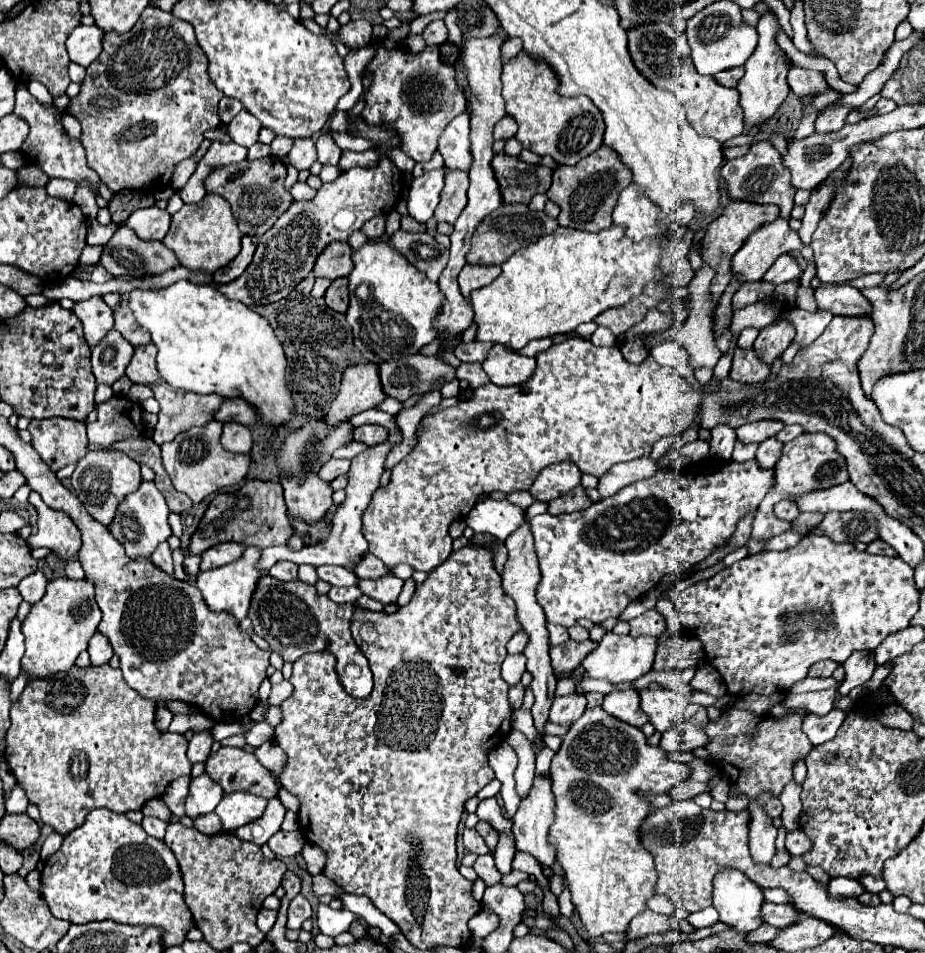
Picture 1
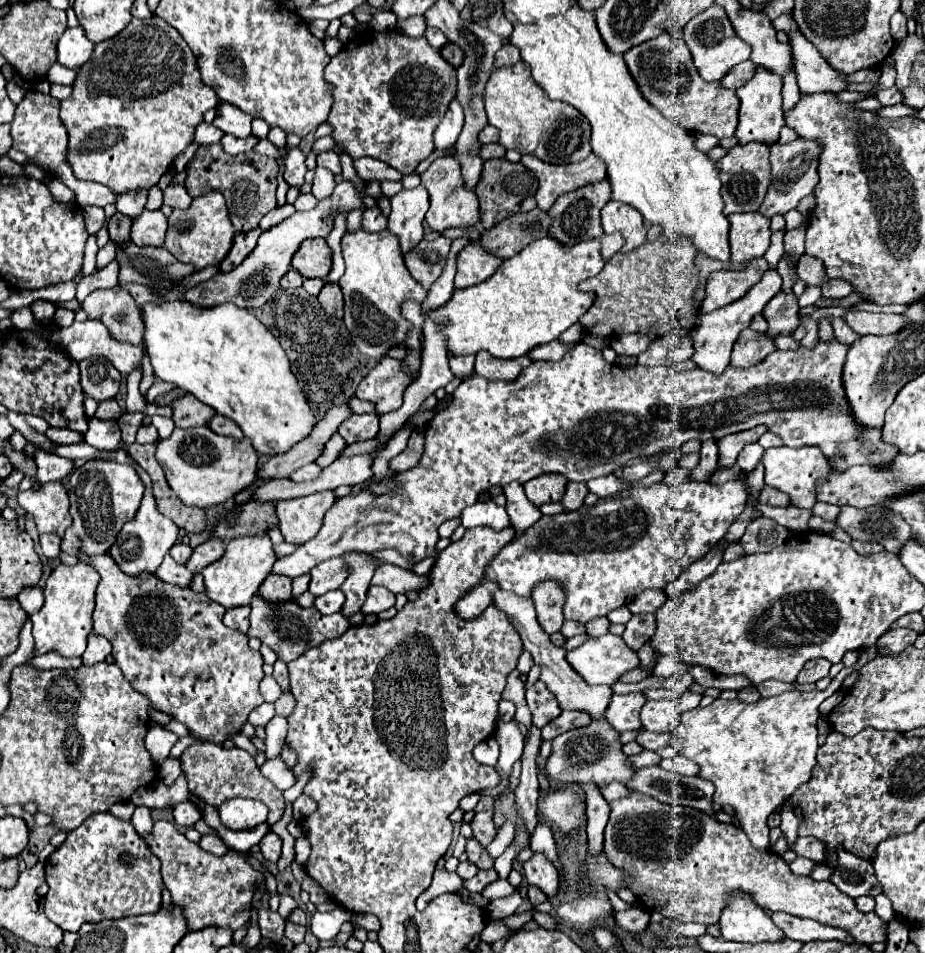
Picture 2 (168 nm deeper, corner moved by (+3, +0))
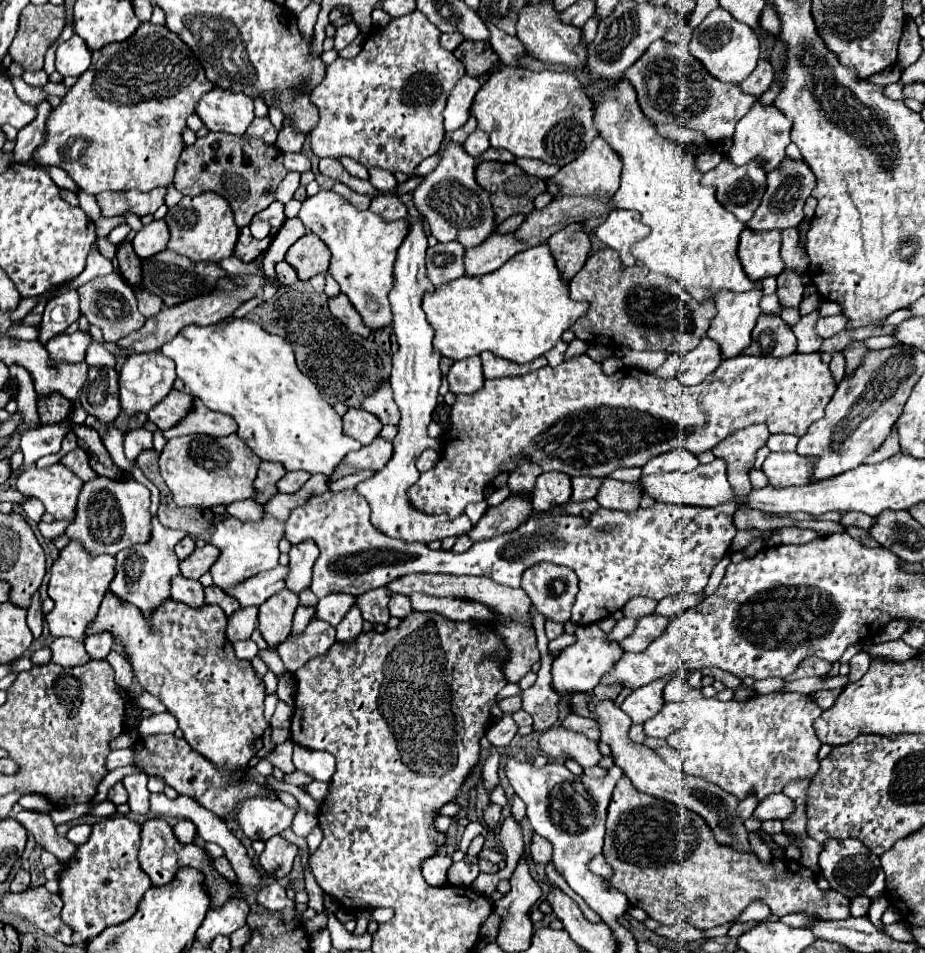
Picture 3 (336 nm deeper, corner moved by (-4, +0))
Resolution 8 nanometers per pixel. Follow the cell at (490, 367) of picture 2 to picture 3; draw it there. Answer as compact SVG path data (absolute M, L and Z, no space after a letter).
M483 351L481 355L481 363L483 363L483 375L485 379L497 379L497 377L505 377L505 375L523 375L529 371L535 371L543 365L547 365L545 357L537 357L531 363L511 363L507 359L499 359L497 355L491 355L491 351Z

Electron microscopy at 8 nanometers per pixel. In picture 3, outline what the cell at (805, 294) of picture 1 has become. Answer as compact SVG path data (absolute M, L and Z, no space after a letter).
M836 352L832 355L829 368L833 374L834 381L839 384L844 376L845 359L842 352Z

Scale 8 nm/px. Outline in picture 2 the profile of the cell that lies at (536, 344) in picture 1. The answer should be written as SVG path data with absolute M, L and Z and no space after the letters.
M552 341L552 343L546 343L546 345L534 347L534 349L528 353L528 357L530 357L532 361L536 361L536 359L542 359L542 361L558 361L558 359L562 359L562 355L564 355L570 347L574 347L574 345L562 345L560 341Z

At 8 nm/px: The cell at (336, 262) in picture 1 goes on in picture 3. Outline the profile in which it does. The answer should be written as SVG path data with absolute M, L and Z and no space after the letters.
M305 233L287 249L285 261L297 271L297 277L305 281L319 273L327 273L329 257L331 253L327 245L317 235Z

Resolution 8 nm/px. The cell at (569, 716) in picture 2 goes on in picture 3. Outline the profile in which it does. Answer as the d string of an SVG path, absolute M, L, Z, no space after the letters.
M569 713L569 715L563 719L561 725L563 725L565 729L583 733L583 735L587 735L587 737L593 739L593 741L599 741L599 725L597 725L593 719L585 719L585 717L579 717L579 715Z

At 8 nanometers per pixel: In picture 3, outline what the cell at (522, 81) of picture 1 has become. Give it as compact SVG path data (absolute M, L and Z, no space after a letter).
M501 67L477 91L469 113L477 119L477 129L489 135L491 147L507 149L515 157L539 159L559 167L577 159L599 135L593 105L589 97L585 97L579 79L571 73L537 73L525 67Z

